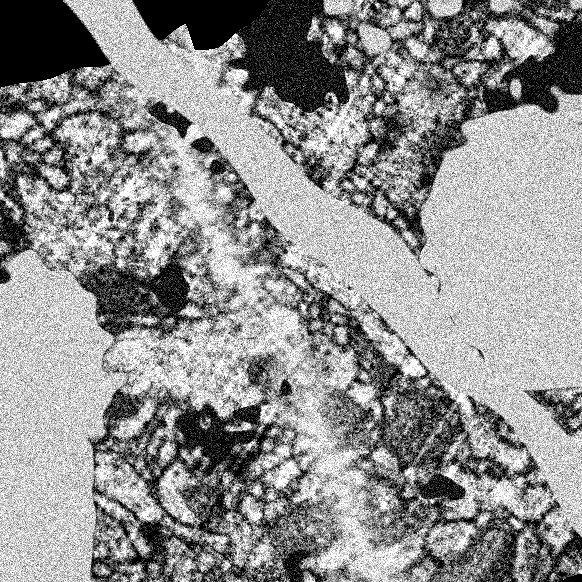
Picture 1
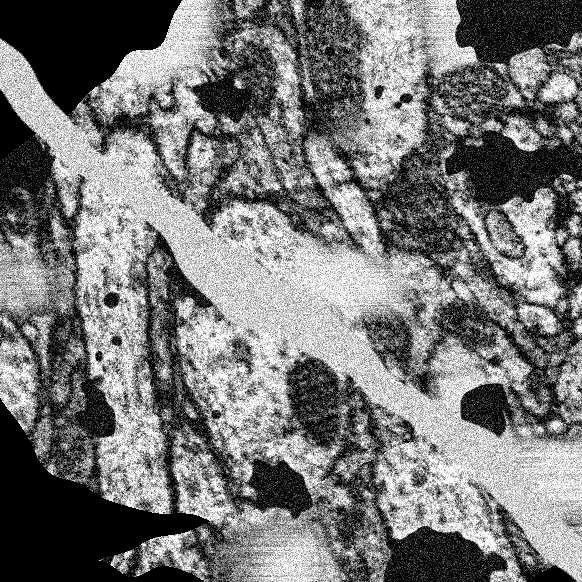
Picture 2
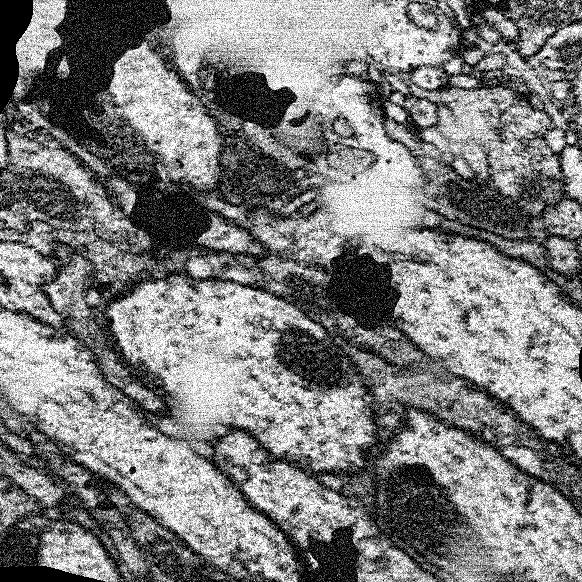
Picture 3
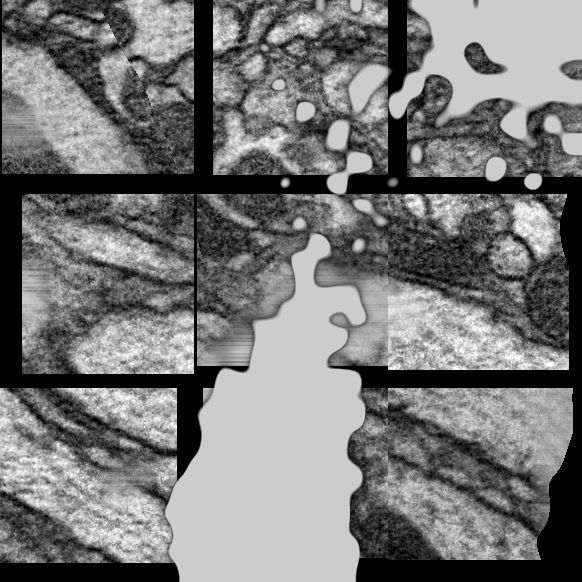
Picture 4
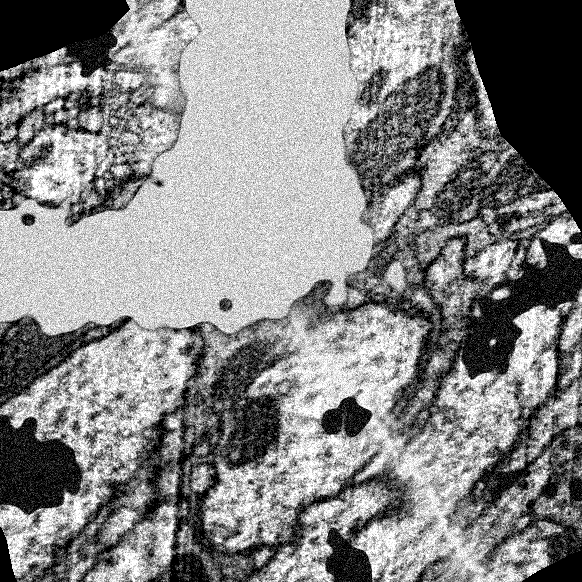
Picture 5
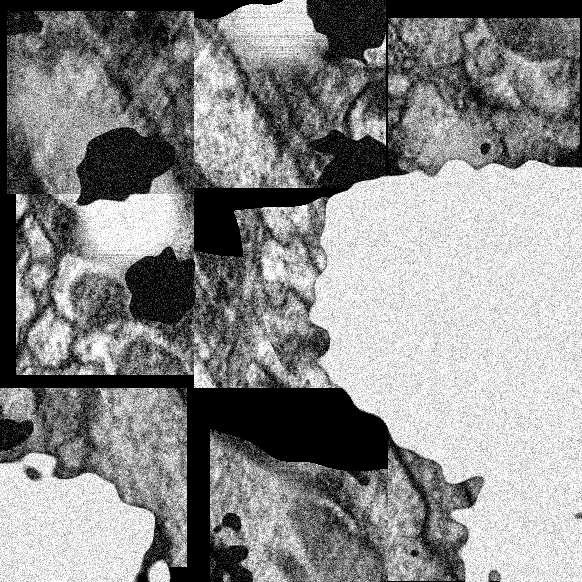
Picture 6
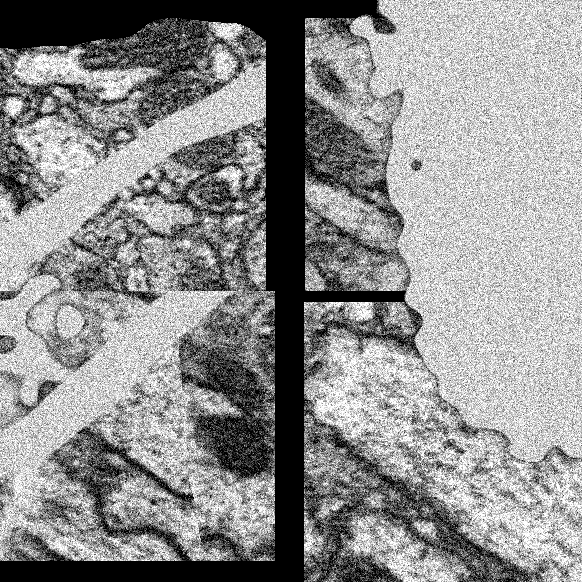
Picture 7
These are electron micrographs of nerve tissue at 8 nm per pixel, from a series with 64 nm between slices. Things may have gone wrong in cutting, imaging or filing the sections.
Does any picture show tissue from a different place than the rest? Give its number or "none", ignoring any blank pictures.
1

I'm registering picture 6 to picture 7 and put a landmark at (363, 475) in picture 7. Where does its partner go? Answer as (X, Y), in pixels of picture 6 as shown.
(159, 116)

